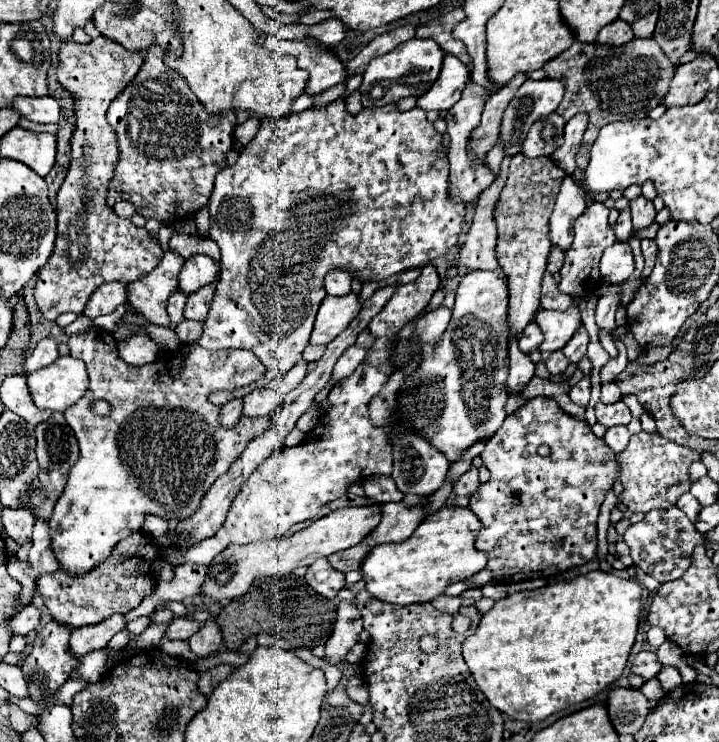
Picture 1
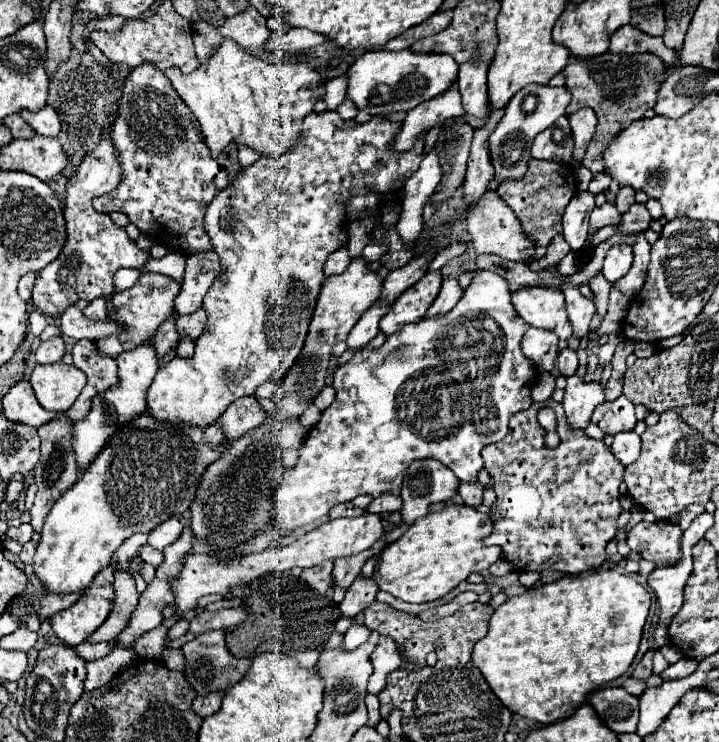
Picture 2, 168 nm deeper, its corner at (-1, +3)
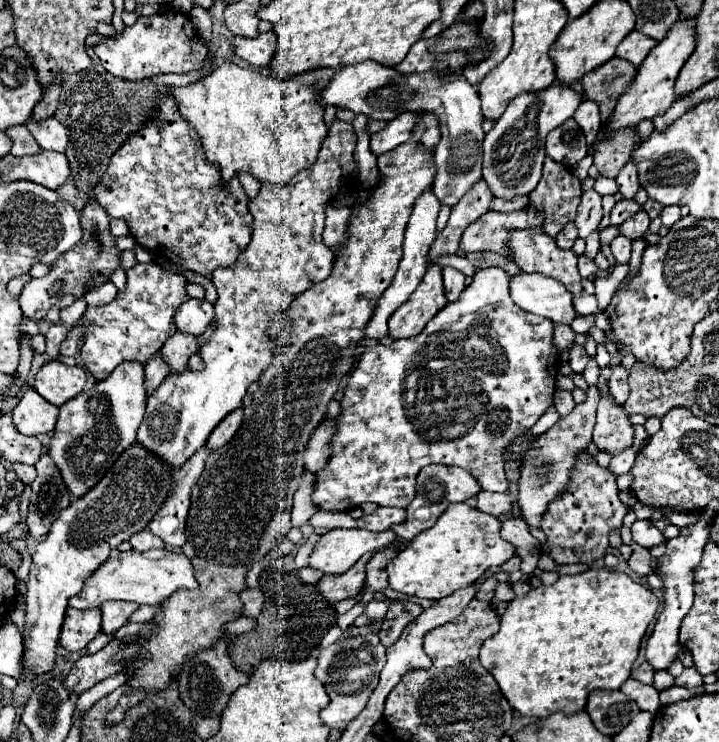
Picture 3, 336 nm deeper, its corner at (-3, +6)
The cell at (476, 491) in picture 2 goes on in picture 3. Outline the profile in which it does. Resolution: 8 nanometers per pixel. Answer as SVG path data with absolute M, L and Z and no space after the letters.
M481 490L479 496L475 496L477 500L477 508L481 512L487 512L487 514L493 514L493 516L499 516L499 514L509 514L511 510L511 504L515 502L513 496L509 494L491 494L491 492L485 492Z

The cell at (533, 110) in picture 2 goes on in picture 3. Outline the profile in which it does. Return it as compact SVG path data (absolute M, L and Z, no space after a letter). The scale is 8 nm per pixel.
M553 84L539 92L523 92L509 102L505 114L495 122L495 126L491 128L491 132L485 134L485 140L483 140L483 180L489 184L489 190L493 192L493 196L511 200L513 196L529 194L531 190L535 190L541 178L541 168L545 160L545 136L551 130L555 130L559 124L563 124L567 118L571 118L577 106L581 104L581 100L583 98L579 92L561 84Z

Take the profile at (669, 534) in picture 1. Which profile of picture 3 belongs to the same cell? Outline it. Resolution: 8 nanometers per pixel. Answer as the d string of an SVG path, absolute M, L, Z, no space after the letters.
M635 520L635 524L631 526L631 532L633 532L633 542L637 542L643 548L653 548L665 542L663 532L655 528L651 520Z

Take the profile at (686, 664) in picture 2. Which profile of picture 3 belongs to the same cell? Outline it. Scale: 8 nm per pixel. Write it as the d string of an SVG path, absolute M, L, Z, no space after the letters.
M695 666L683 668L683 672L675 678L675 684L677 684L677 686L685 686L685 688L693 688L693 686L703 684L703 676L695 670Z

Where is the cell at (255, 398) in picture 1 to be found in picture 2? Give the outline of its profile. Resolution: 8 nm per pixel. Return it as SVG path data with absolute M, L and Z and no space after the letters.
M243 397L241 401L235 401L233 405L229 405L229 409L221 415L221 429L225 439L233 441L241 435L245 435L249 429L257 427L261 421L265 419L263 409L259 407L257 399L251 397Z

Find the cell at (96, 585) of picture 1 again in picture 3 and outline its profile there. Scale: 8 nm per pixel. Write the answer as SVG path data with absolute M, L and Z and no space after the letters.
M69 608L65 612L65 622L61 628L59 644L65 650L81 650L85 648L97 634L101 632L101 610L91 608L91 610L75 610Z

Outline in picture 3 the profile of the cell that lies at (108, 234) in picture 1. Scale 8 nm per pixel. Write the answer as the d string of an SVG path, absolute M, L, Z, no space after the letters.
M89 194L89 202L87 206L81 210L81 228L83 228L83 238L79 240L79 244L71 250L67 250L67 254L63 254L53 268L49 270L47 276L43 278L31 278L31 282L25 284L19 304L25 316L29 316L31 320L39 322L47 316L49 308L57 306L57 302L65 296L71 294L75 298L83 298L89 290L105 284L111 274L115 272L115 268L119 266L119 258L121 258L121 250L115 246L115 236L109 230L109 214L95 202L95 194Z

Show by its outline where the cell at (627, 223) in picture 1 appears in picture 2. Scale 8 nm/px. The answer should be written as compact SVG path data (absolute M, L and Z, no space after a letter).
M621 185L621 189L617 191L617 201L615 201L617 209L625 213L625 209L629 209L633 203L635 203L635 189L631 189L629 185Z

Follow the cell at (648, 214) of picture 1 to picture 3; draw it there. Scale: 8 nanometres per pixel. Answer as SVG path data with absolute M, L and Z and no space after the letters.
M639 210L637 214L633 214L627 222L619 224L619 234L635 240L635 238L643 238L643 234L647 232L649 226L649 216L645 210Z

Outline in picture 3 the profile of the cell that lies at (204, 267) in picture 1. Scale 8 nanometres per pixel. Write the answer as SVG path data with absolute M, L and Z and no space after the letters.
M189 298L183 302L183 306L175 314L175 324L181 332L191 332L191 334L203 334L213 320L213 304L207 300L197 300Z

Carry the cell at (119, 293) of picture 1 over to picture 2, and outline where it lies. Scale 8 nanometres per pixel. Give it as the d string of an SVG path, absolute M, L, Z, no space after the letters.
M97 297L97 301L91 301L91 303L83 309L83 315L85 315L89 321L103 321L103 319L107 319L107 299Z

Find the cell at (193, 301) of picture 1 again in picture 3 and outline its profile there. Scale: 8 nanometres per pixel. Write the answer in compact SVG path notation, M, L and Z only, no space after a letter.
M179 330L171 338L167 338L161 352L167 364L171 366L171 372L187 370L187 360L191 354L197 352L197 342L199 342L199 336L181 334Z

